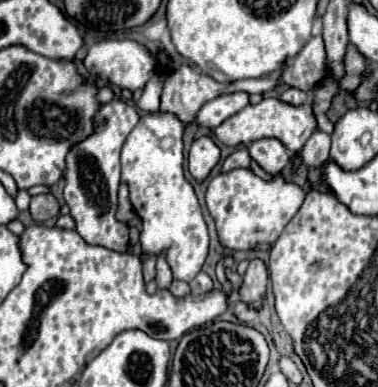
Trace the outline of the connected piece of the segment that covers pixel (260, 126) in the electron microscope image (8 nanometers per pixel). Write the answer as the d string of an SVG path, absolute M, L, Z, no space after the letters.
M263 99L257 105L247 105L243 111L235 113L233 117L229 117L227 121L223 121L219 127L213 129L217 139L223 145L235 147L235 145L247 145L251 141L263 139L263 137L275 137L279 139L291 153L299 153L305 145L305 141L317 131L317 121L315 121L315 113L313 107L309 103L303 105L287 105L279 99Z

